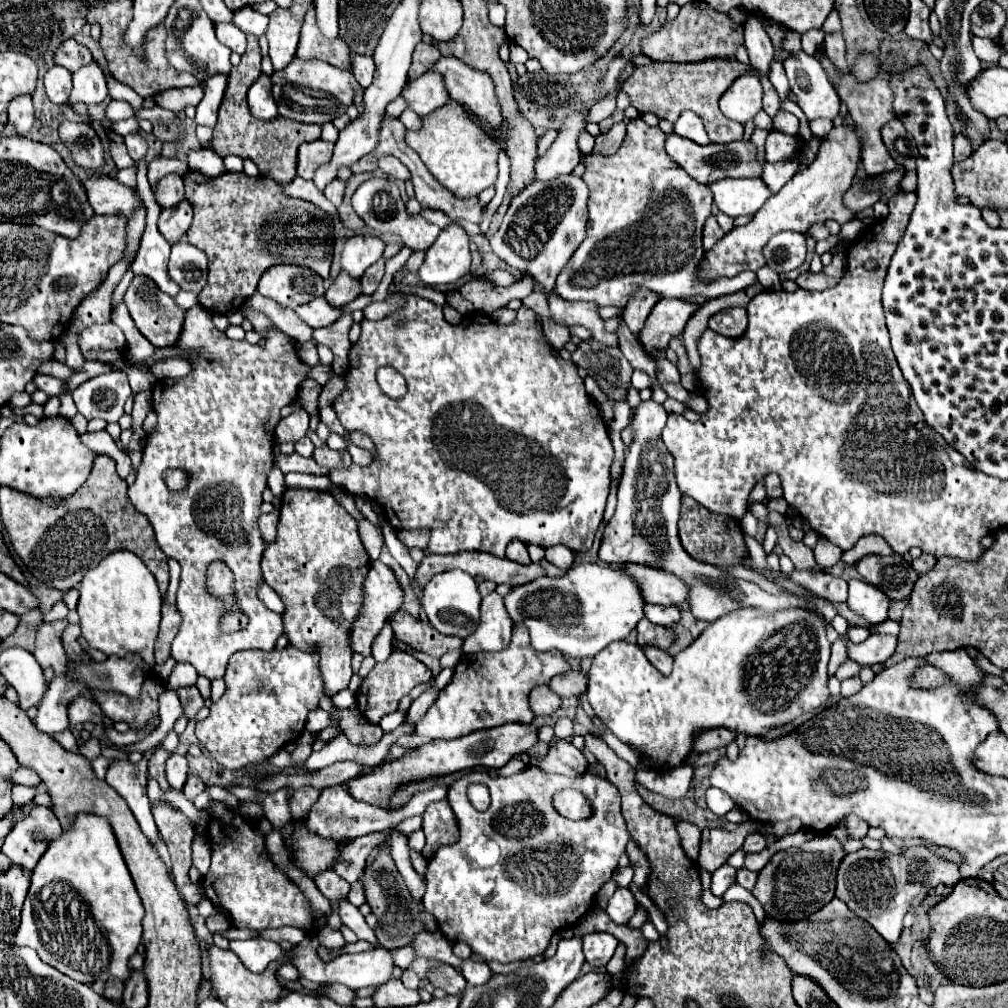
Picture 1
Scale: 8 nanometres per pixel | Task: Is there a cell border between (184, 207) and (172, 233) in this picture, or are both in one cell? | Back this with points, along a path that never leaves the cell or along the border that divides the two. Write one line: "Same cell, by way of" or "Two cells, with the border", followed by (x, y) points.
Same cell, by way of (172, 228)

